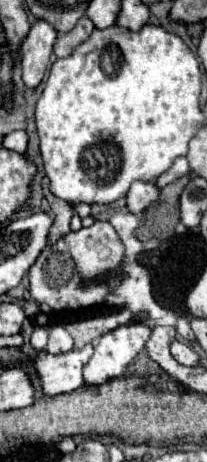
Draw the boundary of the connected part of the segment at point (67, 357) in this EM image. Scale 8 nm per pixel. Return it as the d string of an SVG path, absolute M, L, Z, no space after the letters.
M86 345L80 351L68 351L64 355L52 355L38 351L34 369L40 379L44 395L62 395L78 389L82 381L82 367L92 357L94 345Z

